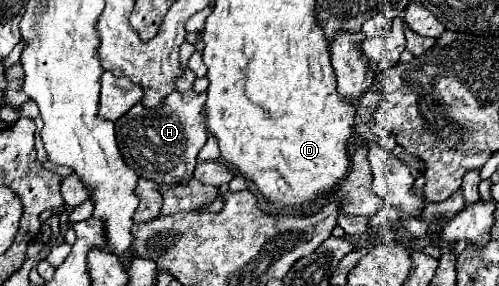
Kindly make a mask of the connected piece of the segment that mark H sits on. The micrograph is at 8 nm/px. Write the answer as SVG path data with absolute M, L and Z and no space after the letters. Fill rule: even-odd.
M172 92L160 108L132 106L116 126L116 140L126 164L140 176L156 184L182 184L192 178L196 156L208 138L204 116L206 92Z

